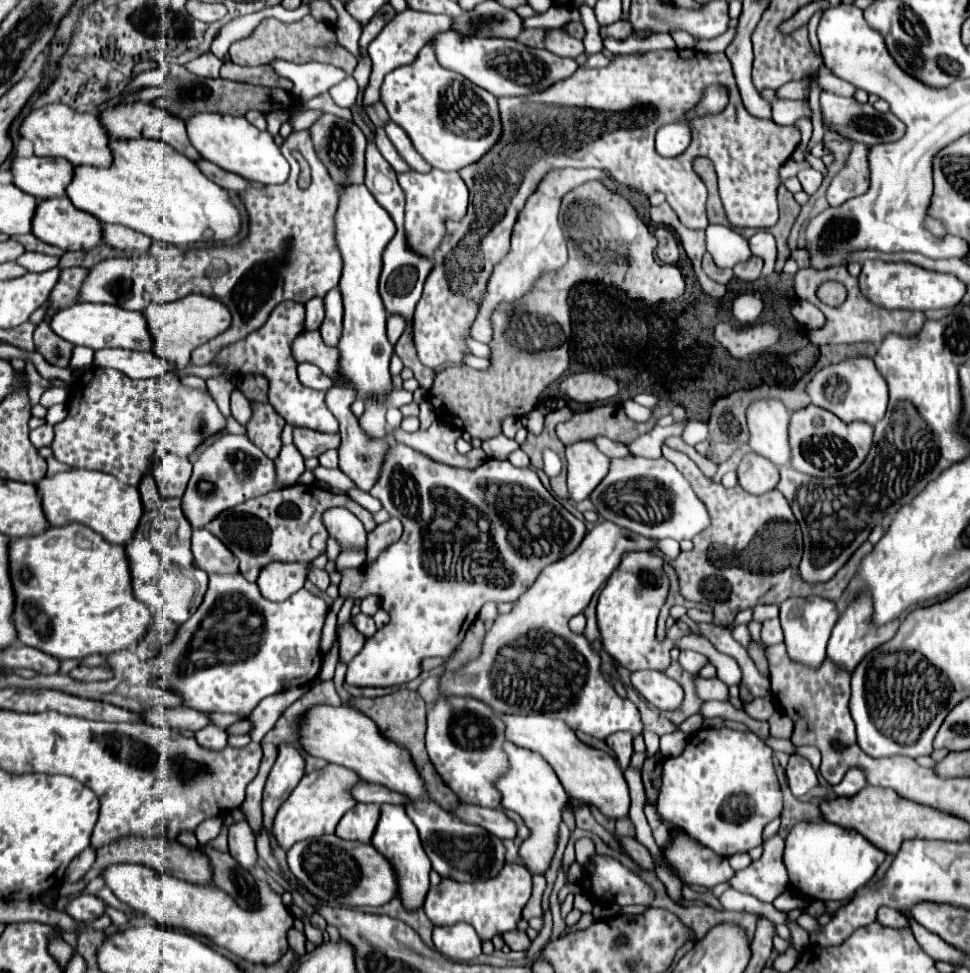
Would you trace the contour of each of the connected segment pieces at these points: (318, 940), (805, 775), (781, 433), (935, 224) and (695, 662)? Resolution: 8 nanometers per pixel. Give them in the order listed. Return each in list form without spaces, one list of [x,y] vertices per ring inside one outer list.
[[[307,918],[301,919],[304,924],[304,934],[307,938],[307,940],[313,942],[315,945],[320,945],[323,943],[323,935],[322,931],[318,930],[317,928],[314,928],[312,924],[310,924],[309,920]]]
[[[792,754],[788,760],[786,778],[788,778],[788,786],[796,798],[808,794],[812,788],[818,786],[818,774],[810,766],[810,762],[798,754]]]
[[[776,398],[758,400],[748,408],[748,428],[750,428],[750,442],[748,446],[774,462],[778,468],[790,466],[792,452],[788,444],[788,426],[790,426],[790,412],[786,406]]]
[[[929,216],[926,217],[925,226],[926,226],[926,229],[931,234],[933,234],[934,236],[938,236],[939,238],[942,238],[947,234],[946,229],[942,224],[942,222],[932,217],[929,217]]]
[[[682,650],[678,662],[680,662],[680,666],[682,666],[686,672],[698,674],[700,668],[708,662],[708,658],[706,658],[706,656],[700,656],[698,652],[692,652],[692,650]]]

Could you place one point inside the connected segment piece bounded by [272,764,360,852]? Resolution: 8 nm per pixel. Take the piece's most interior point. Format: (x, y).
(316, 805)

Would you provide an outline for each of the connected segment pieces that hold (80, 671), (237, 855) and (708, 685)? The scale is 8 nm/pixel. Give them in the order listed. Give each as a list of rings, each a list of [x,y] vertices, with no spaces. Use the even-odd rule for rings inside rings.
[[[78,666],[70,672],[70,676],[74,680],[80,680],[80,682],[98,682],[98,680],[110,680],[114,674],[108,670],[108,668],[84,668],[84,666]]]
[[[238,822],[228,828],[228,846],[230,846],[230,856],[244,868],[252,870],[258,866],[258,854],[254,846],[254,832],[248,826],[248,822]]]
[[[694,676],[694,688],[696,688],[696,696],[704,702],[708,702],[708,700],[728,702],[728,688],[718,678],[706,680],[700,676]]]

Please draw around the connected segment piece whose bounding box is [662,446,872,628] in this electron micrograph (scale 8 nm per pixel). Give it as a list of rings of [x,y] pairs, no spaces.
[[[662,446],[662,454],[688,478],[712,518],[712,526],[696,536],[696,540],[692,540],[694,550],[680,552],[672,566],[680,576],[682,596],[692,602],[710,604],[714,608],[714,624],[718,626],[728,628],[736,612],[756,606],[764,598],[768,600],[766,604],[780,604],[796,596],[820,596],[834,602],[842,596],[842,590],[844,586],[848,586],[848,580],[854,576],[860,560],[866,556],[866,552],[872,550],[872,544],[864,542],[828,584],[802,584],[798,576],[798,564],[802,556],[802,532],[782,492],[772,490],[762,496],[752,496],[740,486],[728,490],[722,484],[706,478],[686,454],[668,446]]]

